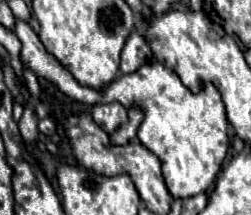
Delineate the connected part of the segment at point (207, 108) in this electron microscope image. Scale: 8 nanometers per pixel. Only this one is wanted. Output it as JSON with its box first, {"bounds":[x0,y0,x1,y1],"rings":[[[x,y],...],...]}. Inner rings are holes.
{"bounds":[16,20,228,198],"rings":[[[16,20],[16,36],[22,42],[22,62],[38,76],[56,84],[68,98],[82,104],[107,104],[118,101],[125,108],[136,102],[144,110],[144,122],[138,128],[140,142],[162,162],[162,174],[172,198],[190,198],[206,192],[216,180],[228,152],[228,120],[224,102],[214,86],[206,86],[200,94],[192,94],[180,78],[164,64],[152,60],[140,66],[136,74],[120,76],[102,92],[80,86],[66,68],[62,68],[42,46],[36,32],[24,20]],[[142,84],[142,86],[140,86]],[[142,88],[142,90],[140,90]]]}

